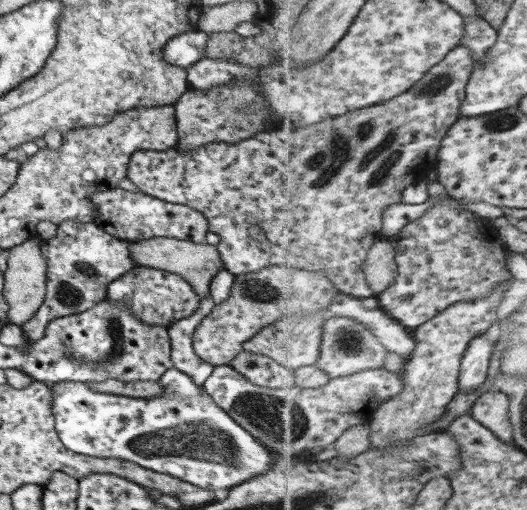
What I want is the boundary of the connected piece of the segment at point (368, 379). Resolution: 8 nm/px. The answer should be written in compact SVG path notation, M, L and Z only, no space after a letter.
M228 364L215 366L211 375L205 380L203 387L221 409L224 409L236 422L239 422L239 425L243 426L257 441L271 450L272 454L280 452L280 454L288 454L288 456L298 454L298 456L308 458L316 448L324 451L334 447L335 442L351 428L374 420L381 405L402 394L407 388L407 384L402 374L380 368L335 378L329 385L318 389L296 386L295 388L286 387L271 390L252 384Z

